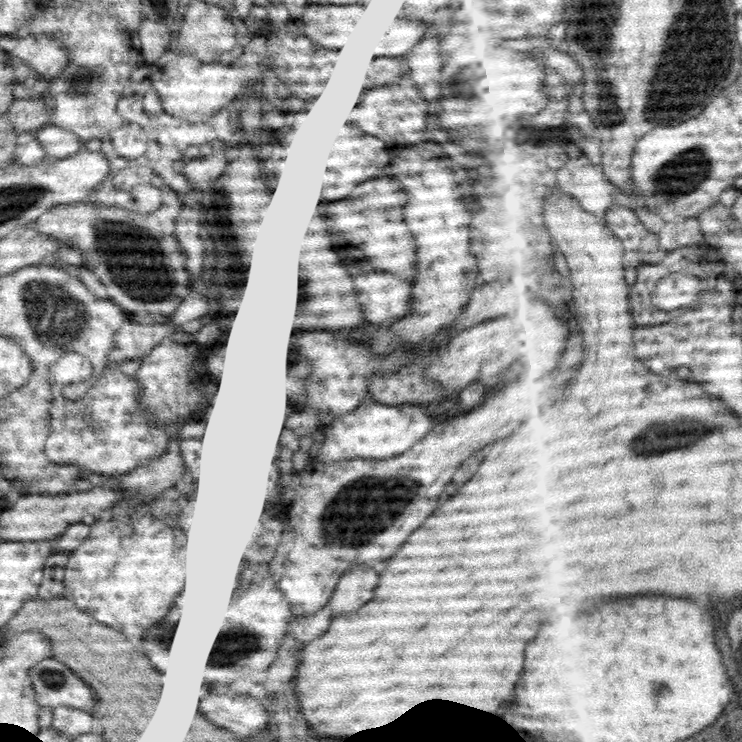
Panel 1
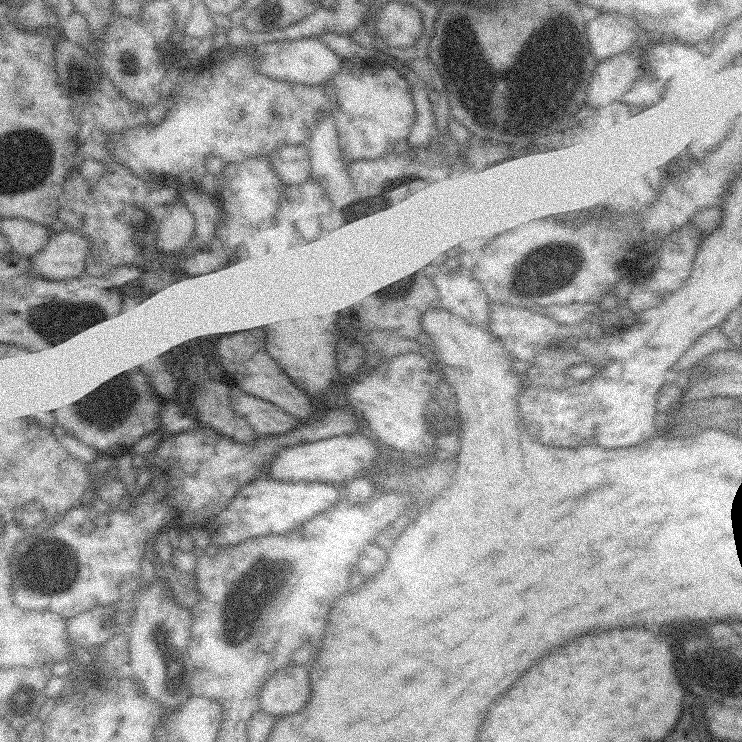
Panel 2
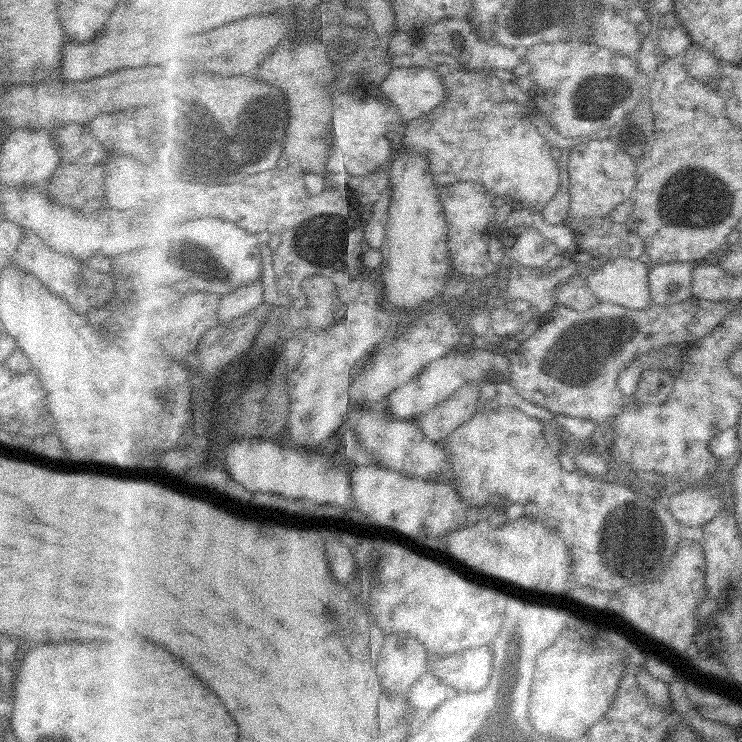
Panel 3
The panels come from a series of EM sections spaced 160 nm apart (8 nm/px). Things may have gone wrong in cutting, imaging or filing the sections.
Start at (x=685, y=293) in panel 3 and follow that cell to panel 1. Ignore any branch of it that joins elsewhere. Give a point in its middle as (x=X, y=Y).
(x=57, y=143)

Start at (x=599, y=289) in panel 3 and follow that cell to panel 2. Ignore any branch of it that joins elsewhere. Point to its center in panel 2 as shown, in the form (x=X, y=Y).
(x=62, y=257)

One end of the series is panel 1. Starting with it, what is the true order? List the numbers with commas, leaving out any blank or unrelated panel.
1, 2, 3

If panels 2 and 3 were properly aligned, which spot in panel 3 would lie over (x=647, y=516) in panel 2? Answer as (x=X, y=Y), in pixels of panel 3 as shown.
(x=57, y=526)

